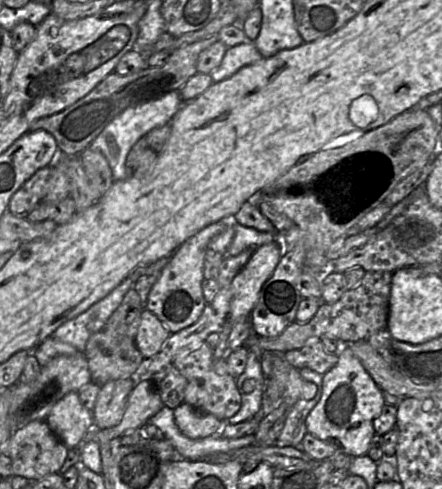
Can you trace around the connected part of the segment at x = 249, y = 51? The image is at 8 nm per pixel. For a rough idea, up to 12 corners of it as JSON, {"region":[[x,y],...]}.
{"region":[[253,41],[228,47],[213,82],[231,77],[263,56]]}

